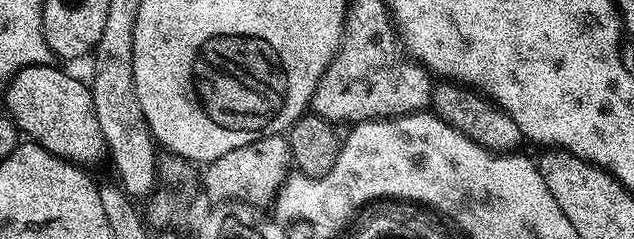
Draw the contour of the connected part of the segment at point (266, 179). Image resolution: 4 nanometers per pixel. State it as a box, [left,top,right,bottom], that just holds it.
[204,135,293,206]

